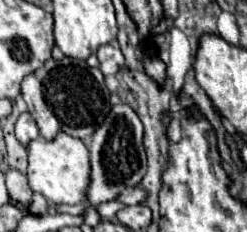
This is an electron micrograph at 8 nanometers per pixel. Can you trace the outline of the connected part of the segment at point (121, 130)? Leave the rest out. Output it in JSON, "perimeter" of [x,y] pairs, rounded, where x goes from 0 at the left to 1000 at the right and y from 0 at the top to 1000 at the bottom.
{"perimeter":[[[514,448],[449,466],[441,500],[393,552],[368,603],[368,802],[352,819],[352,879],[393,897],[409,871],[466,862],[498,819],[547,810],[595,741],[595,672],[579,638],[579,534]]]}

